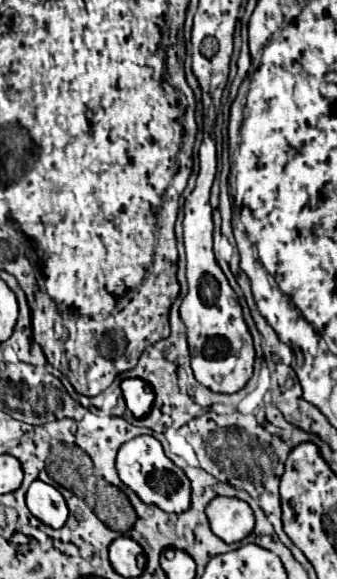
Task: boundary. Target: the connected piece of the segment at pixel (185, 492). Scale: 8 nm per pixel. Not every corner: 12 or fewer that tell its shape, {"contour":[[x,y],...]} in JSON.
{"contour":[[151,435],[121,445],[117,473],[147,505],[183,513],[191,481]]}

